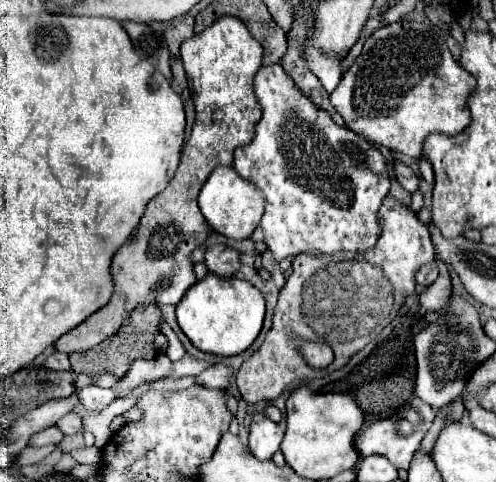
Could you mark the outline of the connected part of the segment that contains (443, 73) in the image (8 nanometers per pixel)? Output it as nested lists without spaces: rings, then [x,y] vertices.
[[[398,20],[390,26],[376,30],[362,48],[362,54],[346,70],[338,88],[330,94],[330,102],[344,118],[346,126],[394,152],[422,158],[424,140],[438,132],[444,136],[460,134],[470,124],[468,96],[476,90],[476,80],[466,72],[450,54],[440,30],[430,24]]]

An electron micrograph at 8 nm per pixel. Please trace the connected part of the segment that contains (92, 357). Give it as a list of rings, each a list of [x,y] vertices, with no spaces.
[[[148,304],[144,308],[136,308],[130,318],[126,320],[126,324],[120,328],[118,334],[114,334],[112,338],[104,340],[102,344],[84,350],[84,352],[72,352],[70,354],[70,362],[72,362],[72,370],[76,374],[84,372],[84,374],[114,374],[114,376],[124,376],[130,368],[130,364],[134,360],[152,360],[156,358],[156,348],[154,348],[154,338],[160,332],[160,324],[162,324],[162,312],[156,304]]]

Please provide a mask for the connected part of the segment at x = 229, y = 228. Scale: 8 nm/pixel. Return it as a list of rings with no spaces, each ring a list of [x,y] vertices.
[[[218,166],[206,180],[206,184],[200,190],[198,196],[200,210],[206,218],[206,222],[220,234],[232,238],[232,240],[244,240],[250,238],[254,228],[258,226],[262,214],[264,214],[264,196],[262,192],[250,182],[244,180],[232,166]]]

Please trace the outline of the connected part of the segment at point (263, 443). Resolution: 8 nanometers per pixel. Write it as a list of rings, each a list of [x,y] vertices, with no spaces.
[[[254,414],[252,416],[252,426],[250,426],[250,452],[258,460],[270,460],[272,454],[280,448],[280,442],[284,438],[284,432],[276,422],[272,422],[264,414]]]

